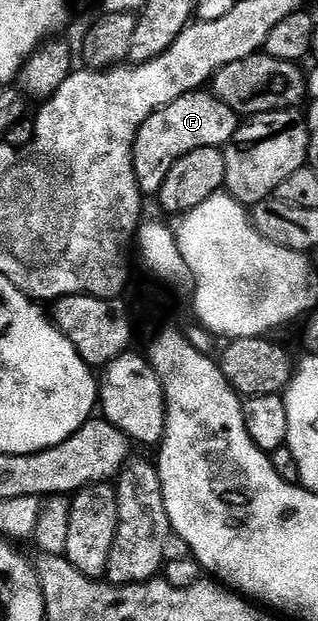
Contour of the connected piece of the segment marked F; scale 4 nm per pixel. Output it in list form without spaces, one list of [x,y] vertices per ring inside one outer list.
[[[198,89],[171,101],[171,105],[161,107],[139,129],[133,142],[133,168],[142,196],[153,197],[163,185],[163,177],[191,149],[204,147],[224,148],[237,132],[239,116],[216,95],[205,89]]]

